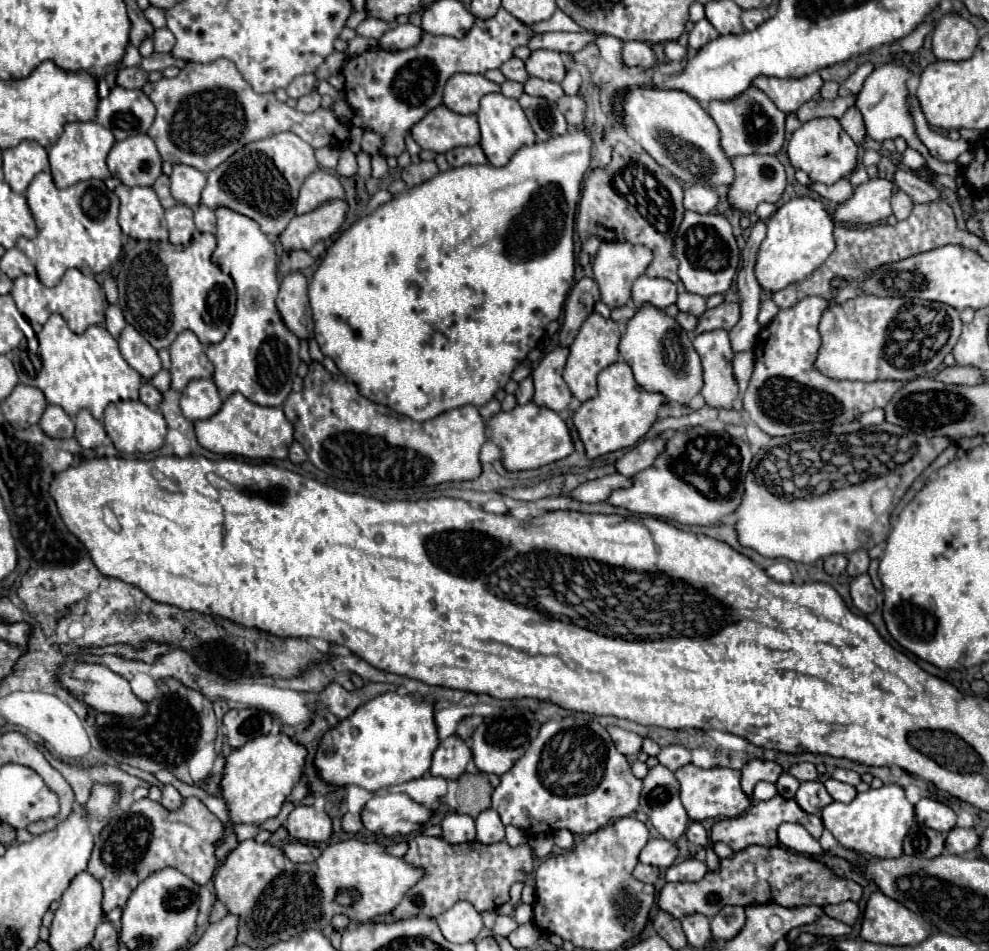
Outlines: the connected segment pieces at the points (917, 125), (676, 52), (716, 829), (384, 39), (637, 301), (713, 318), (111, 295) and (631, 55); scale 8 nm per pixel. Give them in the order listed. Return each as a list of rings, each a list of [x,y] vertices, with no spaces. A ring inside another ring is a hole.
[[[914,91],[908,93],[906,101],[908,101],[908,113],[910,113],[912,121],[914,121],[914,129],[916,129],[918,137],[920,137],[920,141],[928,147],[932,157],[936,157],[940,161],[954,161],[960,153],[966,153],[970,149],[970,143],[964,141],[964,139],[952,141],[952,139],[944,137],[942,133],[932,133]]]
[[[670,41],[670,43],[666,43],[664,53],[666,53],[666,57],[672,59],[672,61],[682,61],[682,59],[686,59],[686,55],[688,55],[688,47],[680,45],[678,41]]]
[[[774,797],[770,801],[760,801],[756,805],[750,805],[744,815],[738,815],[734,819],[722,819],[716,821],[710,829],[710,839],[712,841],[726,841],[734,851],[744,851],[750,845],[762,845],[762,847],[776,847],[778,845],[778,825],[784,821],[790,823],[800,823],[814,839],[820,839],[824,825],[818,815],[804,813],[794,799],[784,799],[784,797]]]
[[[396,23],[378,39],[378,47],[384,51],[408,49],[408,45],[416,45],[416,41],[420,41],[422,33],[424,31],[412,23],[406,23],[406,25]]]
[[[638,277],[632,285],[632,301],[636,307],[642,307],[644,303],[666,309],[668,305],[676,303],[676,285],[666,279],[652,279],[652,277]]]
[[[724,301],[714,309],[706,309],[698,317],[698,325],[694,329],[694,335],[700,335],[704,331],[714,331],[714,329],[726,329],[730,331],[740,319],[740,305]]]
[[[112,275],[106,277],[106,281],[102,283],[102,287],[104,287],[104,293],[106,293],[108,303],[116,303],[118,301],[118,287],[116,287],[116,281],[114,281]]]
[[[628,41],[624,45],[622,57],[624,57],[624,63],[630,65],[630,67],[632,65],[638,65],[638,67],[654,67],[654,65],[658,65],[652,47],[648,43],[642,43],[642,41]]]

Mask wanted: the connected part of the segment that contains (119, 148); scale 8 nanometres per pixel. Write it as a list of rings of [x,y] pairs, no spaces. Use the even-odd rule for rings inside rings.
[[[140,133],[114,143],[108,153],[108,169],[112,177],[118,175],[118,179],[128,187],[150,187],[162,173],[162,157],[156,143]]]

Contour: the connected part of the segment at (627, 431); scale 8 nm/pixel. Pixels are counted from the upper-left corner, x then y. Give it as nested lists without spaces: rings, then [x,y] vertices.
[[[620,361],[602,369],[598,375],[598,395],[584,401],[572,415],[572,423],[586,449],[586,457],[594,459],[604,453],[632,447],[648,433],[662,403],[664,397],[660,397],[660,393],[648,393],[636,385],[628,363]]]

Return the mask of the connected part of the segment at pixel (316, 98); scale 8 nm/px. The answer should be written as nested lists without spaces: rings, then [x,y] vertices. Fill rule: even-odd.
[[[310,91],[308,95],[302,95],[302,97],[298,99],[298,105],[296,105],[296,109],[302,111],[302,113],[312,113],[312,111],[316,111],[318,107],[320,107],[320,95],[318,95],[316,91]]]

